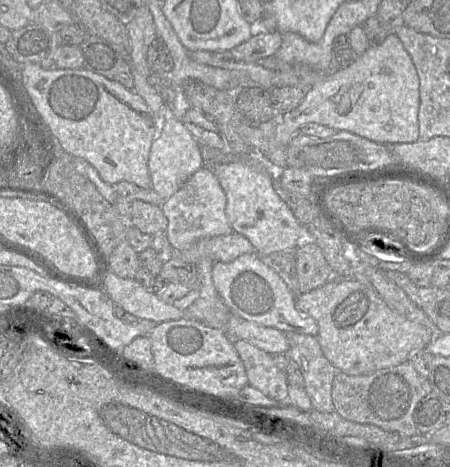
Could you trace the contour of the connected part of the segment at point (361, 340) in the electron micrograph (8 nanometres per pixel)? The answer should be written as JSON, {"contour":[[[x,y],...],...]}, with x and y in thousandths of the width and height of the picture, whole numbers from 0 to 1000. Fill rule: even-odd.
{"contour":[[[740,591],[720,610],[662,632],[658,660],[700,683],[718,758],[751,797],[771,803],[818,803],[882,784],[964,728],[953,704],[873,666],[827,615],[784,595]]]}

